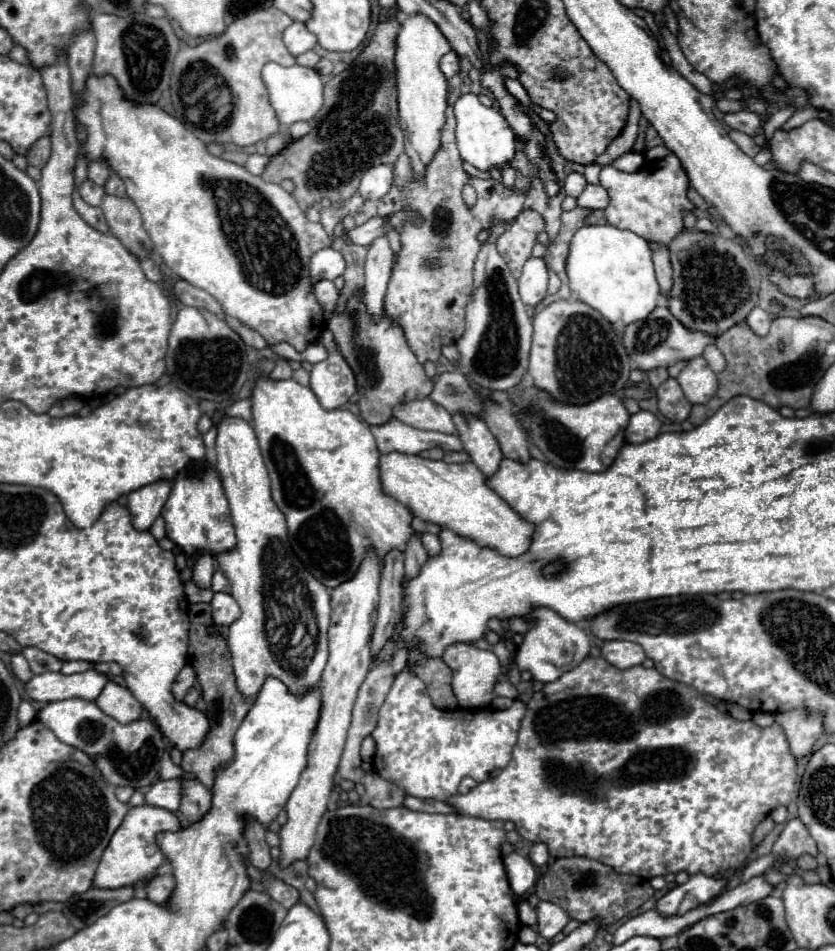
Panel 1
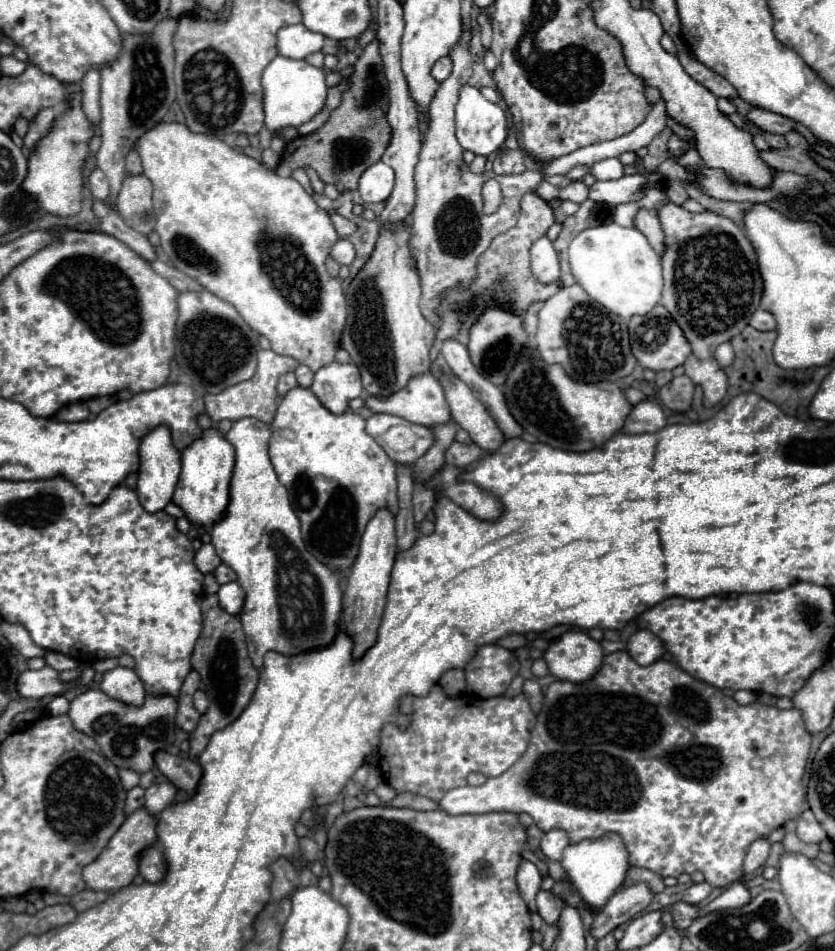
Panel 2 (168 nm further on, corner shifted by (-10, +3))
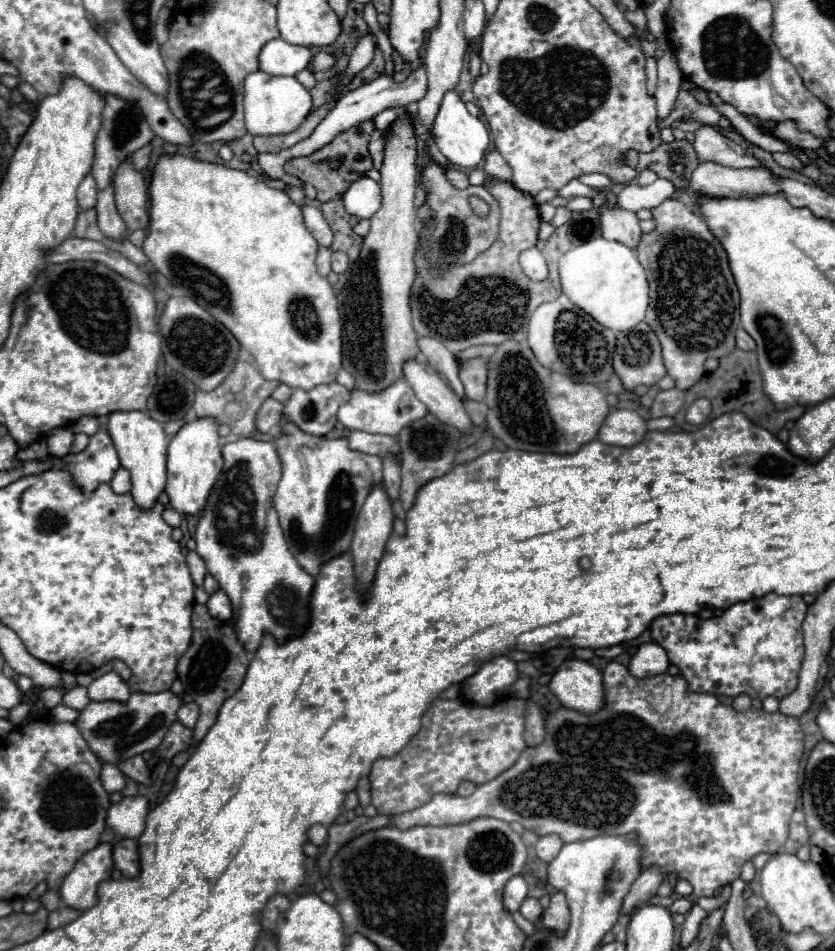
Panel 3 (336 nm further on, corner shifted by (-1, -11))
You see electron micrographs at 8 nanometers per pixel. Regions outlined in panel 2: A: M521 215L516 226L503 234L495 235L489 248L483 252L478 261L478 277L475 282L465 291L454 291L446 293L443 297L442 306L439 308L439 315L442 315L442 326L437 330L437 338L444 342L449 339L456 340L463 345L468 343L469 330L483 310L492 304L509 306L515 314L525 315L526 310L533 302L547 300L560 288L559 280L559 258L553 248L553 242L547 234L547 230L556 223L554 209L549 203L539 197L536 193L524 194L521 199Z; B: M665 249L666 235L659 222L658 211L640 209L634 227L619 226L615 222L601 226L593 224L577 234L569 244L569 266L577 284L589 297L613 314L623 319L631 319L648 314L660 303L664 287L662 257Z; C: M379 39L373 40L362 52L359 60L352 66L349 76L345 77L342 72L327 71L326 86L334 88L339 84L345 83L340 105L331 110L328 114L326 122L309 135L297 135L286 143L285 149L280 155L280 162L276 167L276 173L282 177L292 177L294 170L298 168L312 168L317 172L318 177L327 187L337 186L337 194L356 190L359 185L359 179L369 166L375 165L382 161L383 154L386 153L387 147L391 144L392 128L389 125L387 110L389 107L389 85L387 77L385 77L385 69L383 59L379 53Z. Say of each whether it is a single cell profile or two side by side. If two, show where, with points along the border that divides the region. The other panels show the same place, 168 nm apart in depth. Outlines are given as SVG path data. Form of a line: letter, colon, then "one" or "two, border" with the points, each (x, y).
A: two, border (544, 236), (539, 237), (529, 248), (529, 267), (531, 273), (542, 283), (557, 283)
B: two, border (634, 227), (643, 234), (651, 247), (661, 257)
C: one

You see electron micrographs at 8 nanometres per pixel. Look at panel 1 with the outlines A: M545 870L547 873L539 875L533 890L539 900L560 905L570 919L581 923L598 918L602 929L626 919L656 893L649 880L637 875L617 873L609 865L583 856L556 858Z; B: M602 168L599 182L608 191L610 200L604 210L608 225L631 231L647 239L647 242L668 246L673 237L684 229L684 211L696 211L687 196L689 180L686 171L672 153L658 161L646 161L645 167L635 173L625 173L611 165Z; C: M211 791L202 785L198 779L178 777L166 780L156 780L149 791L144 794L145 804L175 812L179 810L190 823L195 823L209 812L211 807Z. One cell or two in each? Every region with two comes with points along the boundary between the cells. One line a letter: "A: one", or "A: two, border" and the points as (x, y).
A: one
B: one
C: two, border (178, 778), (180, 783), (178, 809)

